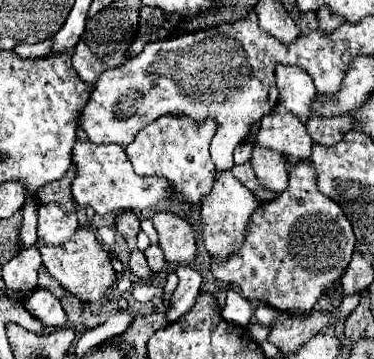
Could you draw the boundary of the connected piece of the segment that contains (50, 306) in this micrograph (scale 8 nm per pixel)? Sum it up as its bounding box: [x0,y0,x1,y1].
[23,288,67,328]

